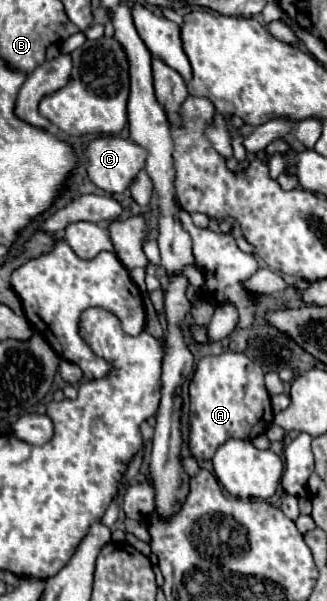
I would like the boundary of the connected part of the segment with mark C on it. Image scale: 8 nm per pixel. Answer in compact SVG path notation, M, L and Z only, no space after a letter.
M98 136L88 144L86 156L88 156L88 168L86 168L88 178L100 190L110 192L110 194L120 194L130 186L134 176L144 168L148 152L142 146L134 144L132 140L124 140L120 136Z

